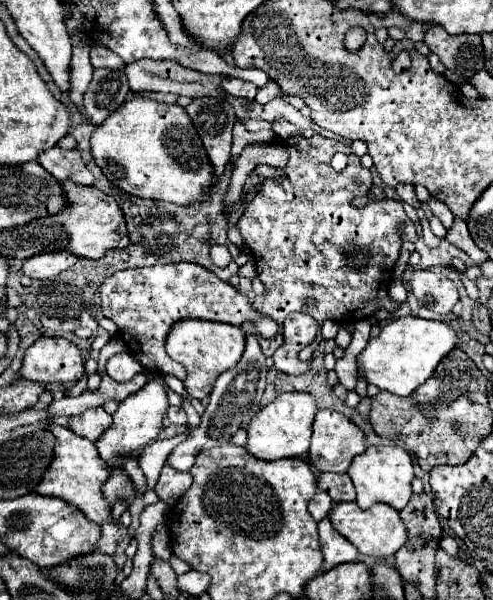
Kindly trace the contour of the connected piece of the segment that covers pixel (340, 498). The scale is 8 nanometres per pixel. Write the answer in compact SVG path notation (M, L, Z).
M321 473L317 485L333 499L333 503L355 501L355 487L347 473Z

